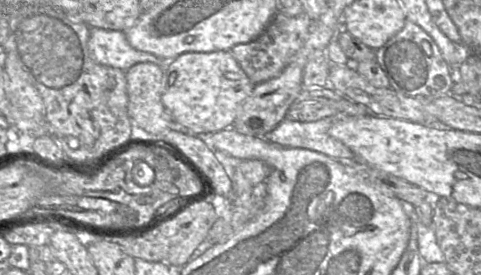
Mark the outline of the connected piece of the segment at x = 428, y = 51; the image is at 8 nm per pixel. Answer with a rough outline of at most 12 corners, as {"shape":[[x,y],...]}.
{"shape":[[411,21],[375,51],[389,87],[420,99],[456,80]]}

